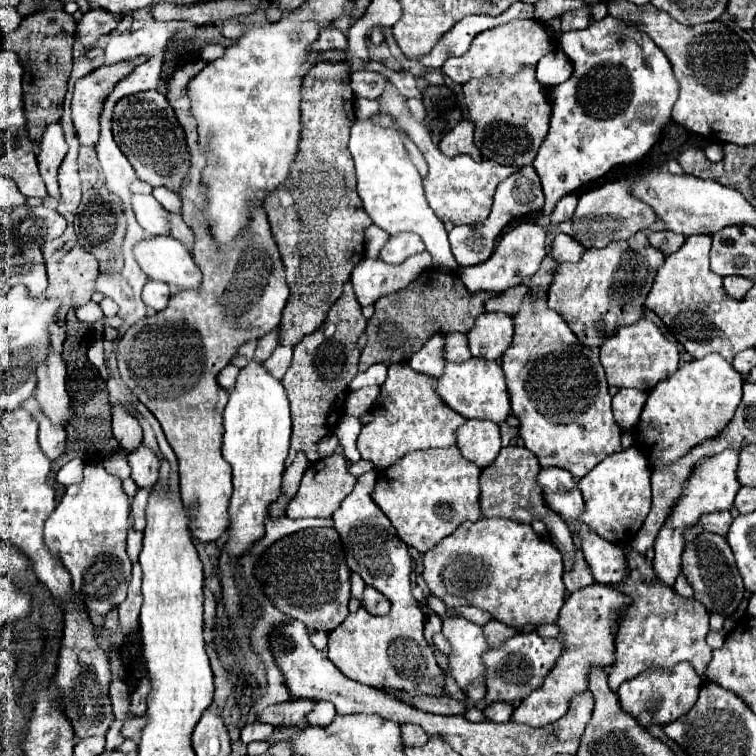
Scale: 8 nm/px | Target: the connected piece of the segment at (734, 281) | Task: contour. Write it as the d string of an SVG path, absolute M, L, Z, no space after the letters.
M725 276L723 278L723 290L725 290L725 294L731 296L731 298L735 298L735 300L741 300L751 286L753 286L753 282L747 280L747 278L741 278L741 276Z

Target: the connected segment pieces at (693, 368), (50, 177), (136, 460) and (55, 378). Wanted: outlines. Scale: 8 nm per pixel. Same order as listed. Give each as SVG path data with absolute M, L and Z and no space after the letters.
M709 354L701 360L691 360L691 362L683 362L679 366L679 370L675 374L671 374L669 378L665 378L663 382L659 382L647 396L645 408L641 412L641 418L633 430L633 434L637 436L635 446L647 456L647 460L661 460L663 464L659 466L667 466L677 462L679 458L683 458L691 448L717 438L723 428L729 424L729 420L733 418L739 402L741 402L741 386L743 386L744 378L731 366L727 364L719 354Z
M59 124L47 126L43 140L39 144L39 174L43 182L47 184L47 192L51 198L59 200L59 184L57 184L57 172L67 154L67 142L63 138L63 130Z
M141 444L133 454L127 456L131 466L131 478L137 482L139 488L151 488L159 480L159 458L157 454Z
M49 350L49 358L45 364L37 368L37 392L35 398L43 410L43 414L55 426L67 426L73 418L69 394L65 388L65 362L59 354Z

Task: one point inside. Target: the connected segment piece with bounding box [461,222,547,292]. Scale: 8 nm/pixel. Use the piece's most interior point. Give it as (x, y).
(520, 252)

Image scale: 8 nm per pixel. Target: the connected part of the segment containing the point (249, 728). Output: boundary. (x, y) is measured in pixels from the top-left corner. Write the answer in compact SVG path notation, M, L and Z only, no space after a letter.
M253 722L253 724L247 724L243 730L241 730L241 740L245 744L249 742L255 742L255 740L267 740L271 734L273 734L275 728L271 728L269 724L263 724L263 722Z

